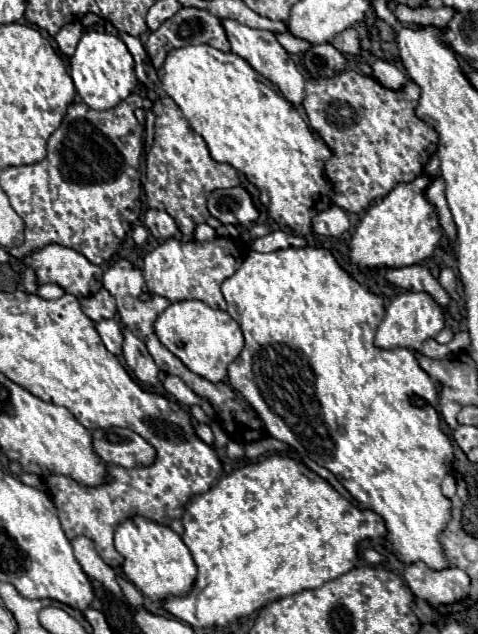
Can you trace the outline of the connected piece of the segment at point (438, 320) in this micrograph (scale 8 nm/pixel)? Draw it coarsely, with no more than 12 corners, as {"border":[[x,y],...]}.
{"border":[[427,292],[393,298],[377,330],[379,348],[421,350],[445,328]]}

